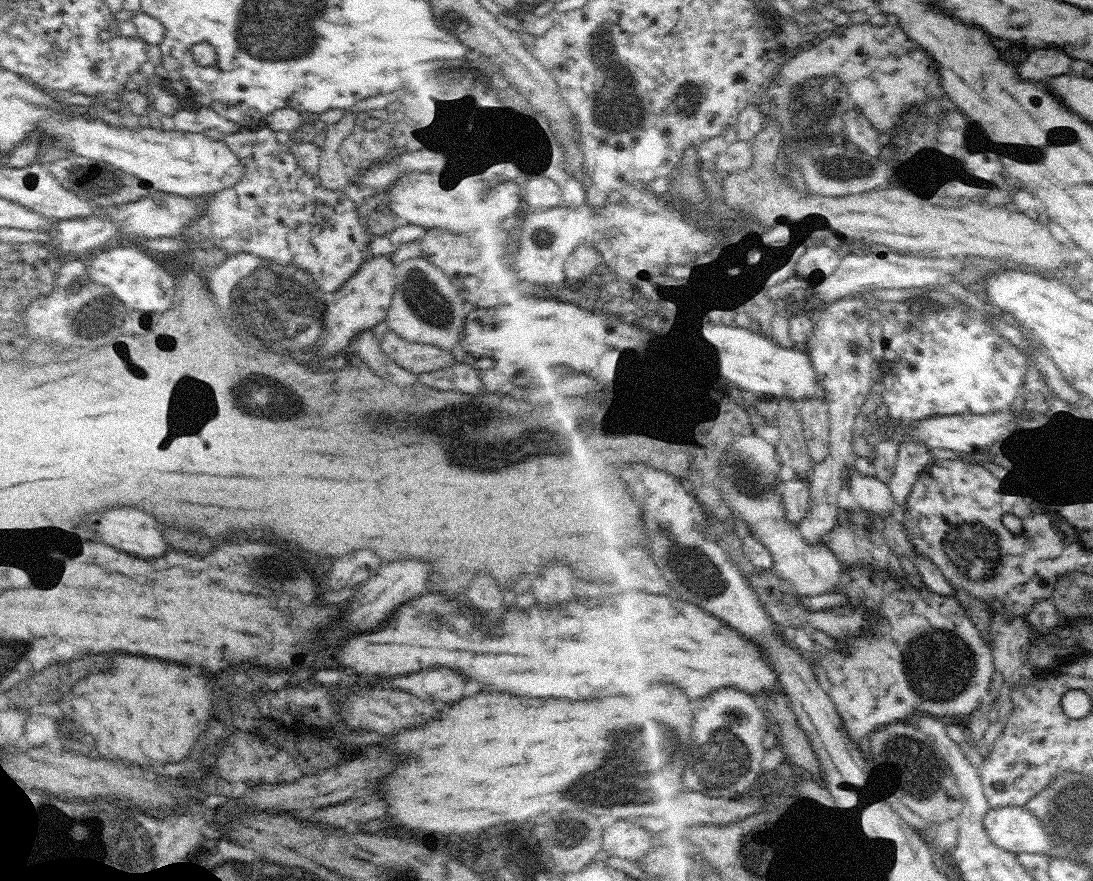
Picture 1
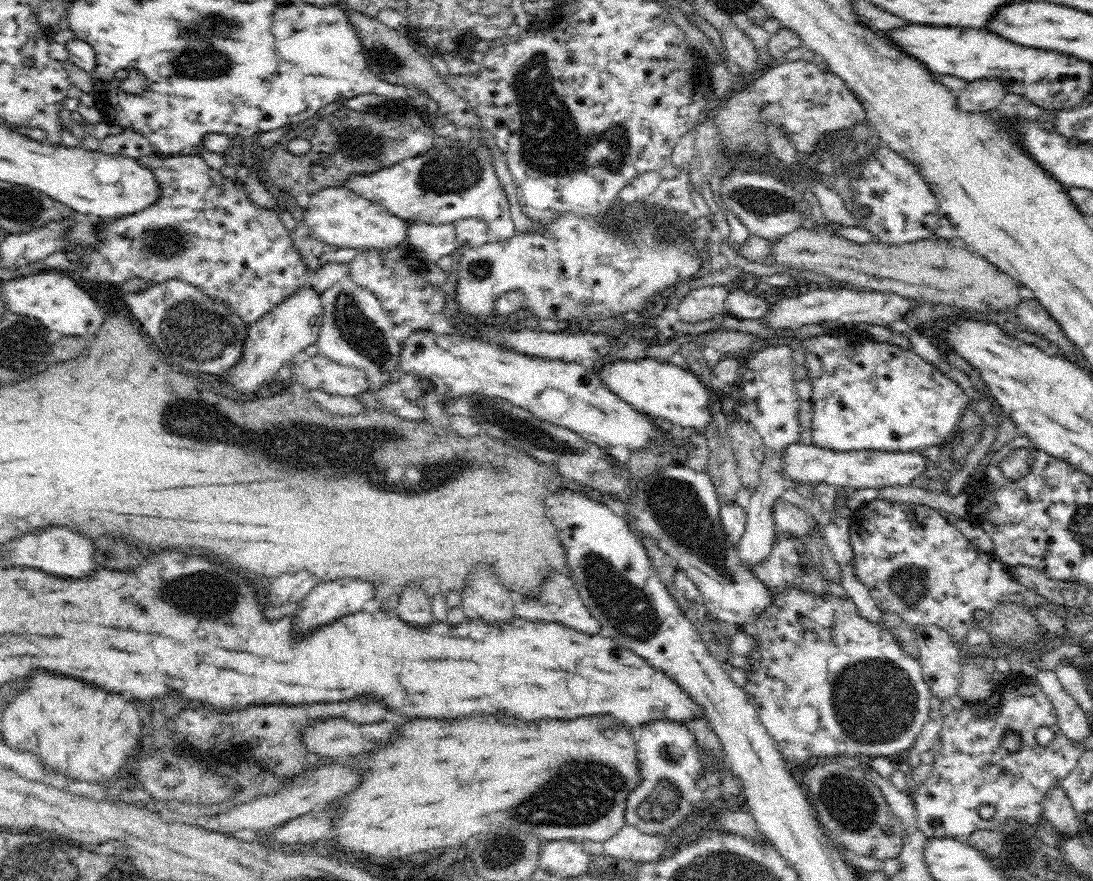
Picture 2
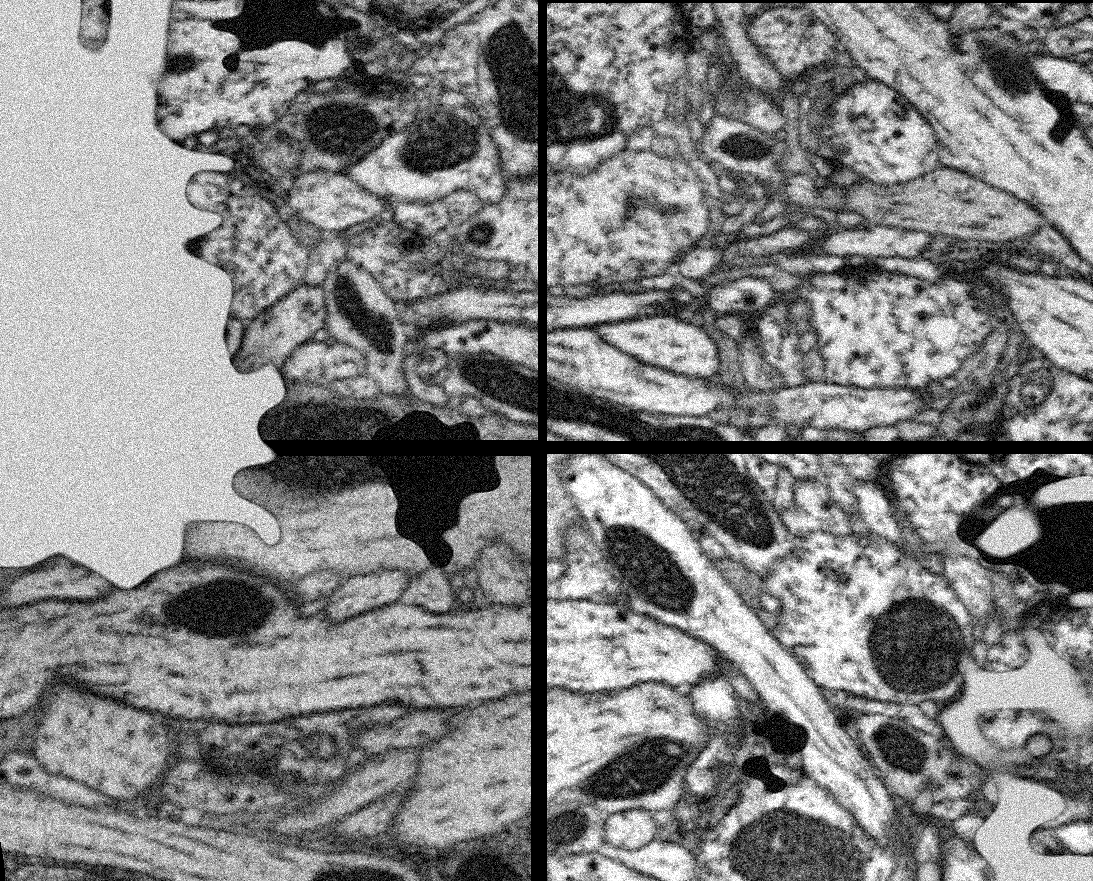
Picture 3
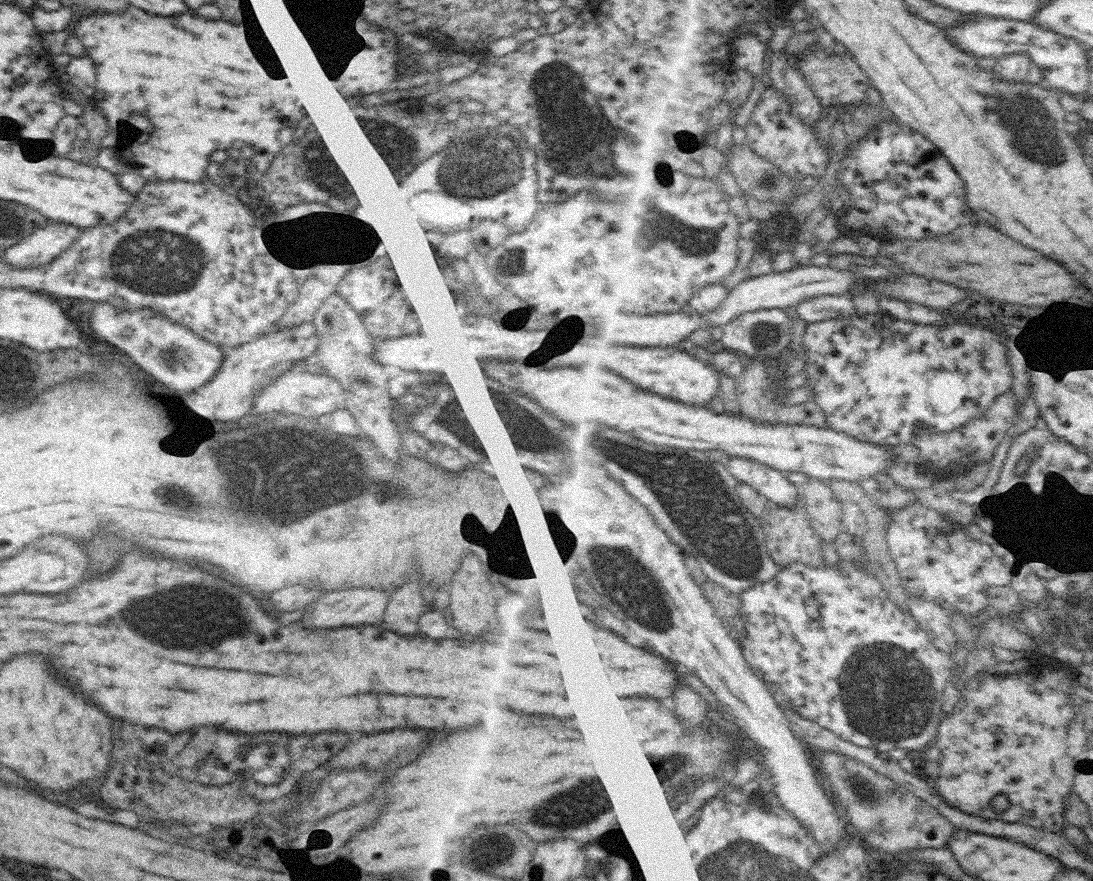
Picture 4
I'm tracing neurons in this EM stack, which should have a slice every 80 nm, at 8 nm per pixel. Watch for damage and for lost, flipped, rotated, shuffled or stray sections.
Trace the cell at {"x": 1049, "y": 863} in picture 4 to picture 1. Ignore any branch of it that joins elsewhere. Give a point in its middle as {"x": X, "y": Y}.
{"x": 1016, "y": 829}

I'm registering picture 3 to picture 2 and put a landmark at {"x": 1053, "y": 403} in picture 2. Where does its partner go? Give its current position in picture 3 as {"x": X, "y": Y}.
{"x": 1066, "y": 320}

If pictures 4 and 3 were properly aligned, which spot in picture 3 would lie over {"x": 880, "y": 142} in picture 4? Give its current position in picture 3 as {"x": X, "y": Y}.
{"x": 848, "y": 97}

